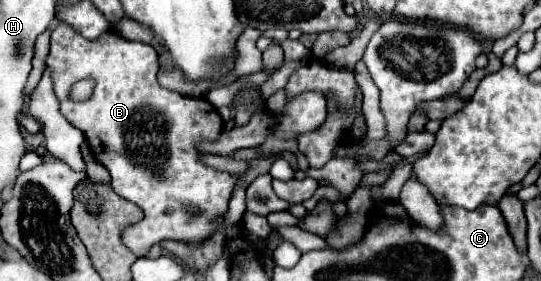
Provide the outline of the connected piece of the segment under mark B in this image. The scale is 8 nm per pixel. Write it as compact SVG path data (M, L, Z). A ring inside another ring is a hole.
M59 23L51 31L51 49L45 59L45 67L51 73L53 91L61 101L61 115L77 129L85 133L87 143L91 145L99 163L111 173L111 187L123 199L135 203L143 211L143 219L127 225L121 233L121 241L137 257L145 257L149 249L163 241L175 239L185 243L203 243L213 233L213 221L217 215L227 211L235 177L209 169L197 161L199 151L195 143L205 139L217 139L223 121L217 109L207 99L187 97L175 91L169 91L157 83L157 53L151 45L129 41L117 31L105 31L97 39L85 39L71 25ZM79 79L93 79L95 89L87 101L73 103L69 101L69 89Z

